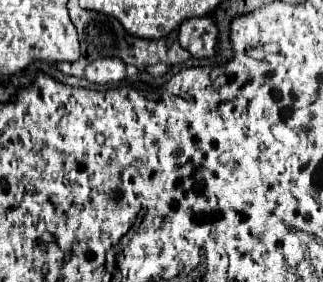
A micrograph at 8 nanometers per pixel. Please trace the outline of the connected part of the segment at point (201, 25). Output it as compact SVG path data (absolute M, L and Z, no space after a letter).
M190 18L180 26L180 44L196 58L210 58L218 54L218 28L212 18Z

